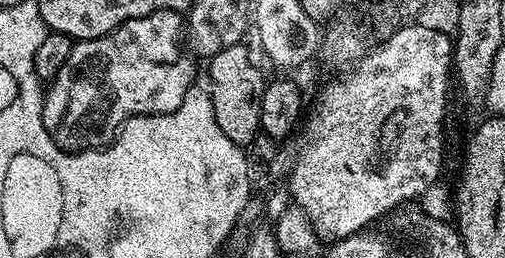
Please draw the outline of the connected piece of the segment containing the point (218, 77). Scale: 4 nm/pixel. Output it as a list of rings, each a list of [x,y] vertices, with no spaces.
[[[242,43],[220,49],[208,59],[208,65],[210,65],[208,90],[212,109],[216,113],[216,125],[224,129],[224,137],[228,137],[228,141],[243,149],[249,148],[260,134],[260,97],[264,97],[267,76],[262,76],[262,71],[254,64],[249,49]]]

